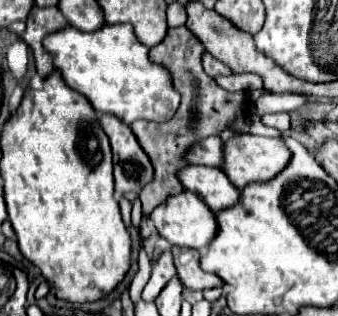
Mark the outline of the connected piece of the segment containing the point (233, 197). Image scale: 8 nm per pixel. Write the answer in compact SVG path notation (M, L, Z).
M187 166L179 170L179 182L185 190L191 190L201 196L213 212L233 206L239 198L239 190L229 182L221 168Z

